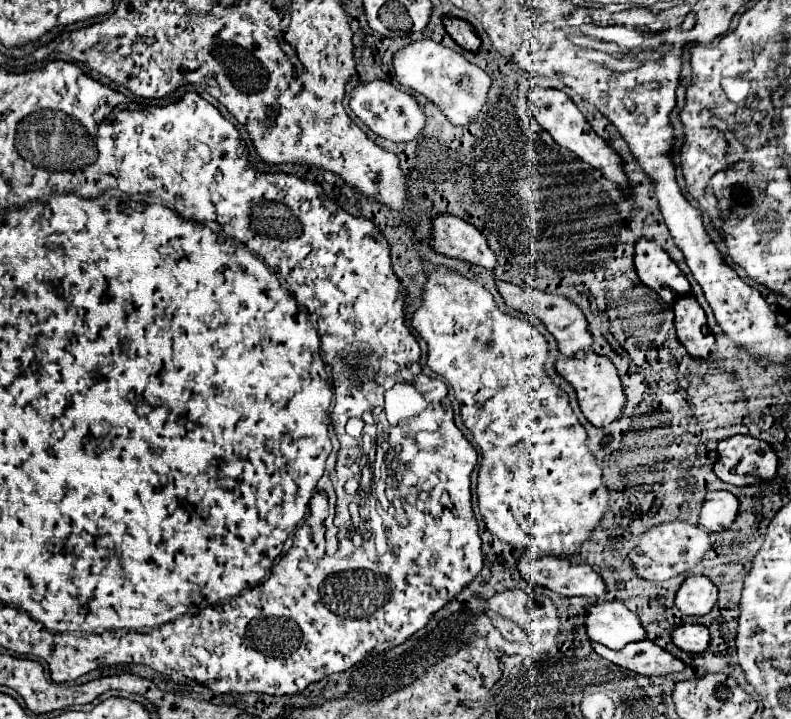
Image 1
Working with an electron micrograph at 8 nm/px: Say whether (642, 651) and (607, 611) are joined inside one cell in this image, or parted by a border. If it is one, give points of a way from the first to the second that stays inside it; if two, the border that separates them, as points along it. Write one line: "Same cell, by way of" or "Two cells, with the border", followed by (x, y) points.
Two cells, with the border (591, 641), (599, 642), (601, 645), (612, 650), (622, 650), (630, 642), (639, 642), (646, 639)

